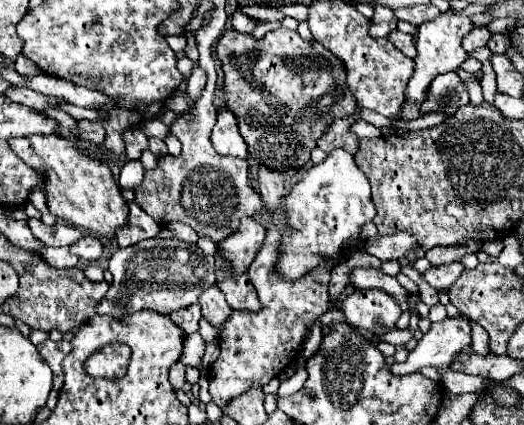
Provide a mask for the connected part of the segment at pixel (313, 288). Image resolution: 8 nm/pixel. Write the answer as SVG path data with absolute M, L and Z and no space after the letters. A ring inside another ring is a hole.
M259 167L259 195L263 205L271 213L269 223L265 225L267 237L259 255L249 267L249 277L257 291L261 309L259 311L233 311L225 321L223 331L219 335L221 355L211 365L209 371L209 393L213 401L223 407L235 395L241 395L245 389L253 385L265 385L273 377L277 377L293 359L295 351L301 351L301 343L309 327L329 309L329 273L337 265L339 257L325 257L329 261L319 263L315 269L305 273L305 277L297 281L285 281L277 275L277 261L281 255L281 239L291 231L289 219L285 217L285 209L281 201L285 197L285 179L283 173L273 173L271 169Z

